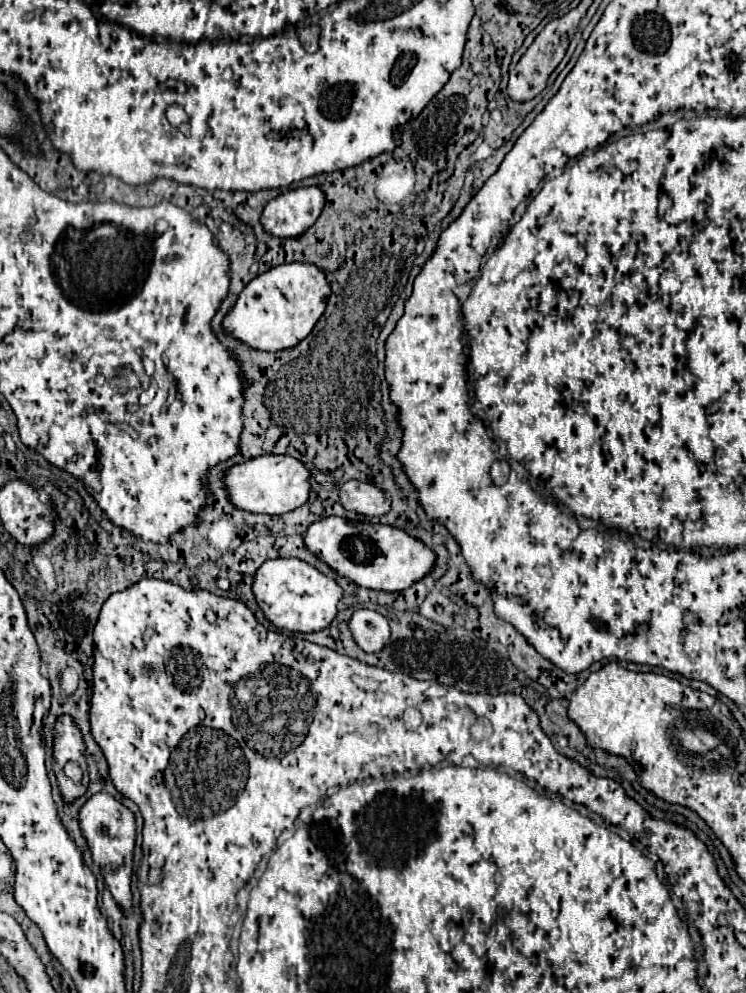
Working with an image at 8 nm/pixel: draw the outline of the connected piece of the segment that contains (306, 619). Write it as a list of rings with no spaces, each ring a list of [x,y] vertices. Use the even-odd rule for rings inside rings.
[[[298,558],[266,560],[254,576],[256,604],[262,608],[268,622],[290,632],[318,632],[330,626],[336,616],[336,606],[342,598],[342,588],[314,566]]]

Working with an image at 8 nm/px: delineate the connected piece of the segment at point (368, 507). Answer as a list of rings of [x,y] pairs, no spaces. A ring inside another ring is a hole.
[[[348,480],[340,486],[340,504],[366,516],[382,516],[390,510],[390,498],[374,484]]]

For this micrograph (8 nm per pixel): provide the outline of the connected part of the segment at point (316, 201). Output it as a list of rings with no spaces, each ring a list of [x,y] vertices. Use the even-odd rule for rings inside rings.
[[[316,186],[288,190],[270,200],[262,212],[262,226],[276,238],[298,238],[320,216],[324,194]]]

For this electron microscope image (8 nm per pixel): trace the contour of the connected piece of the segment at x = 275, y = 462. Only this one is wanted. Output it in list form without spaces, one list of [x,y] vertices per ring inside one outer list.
[[[264,454],[242,464],[234,464],[232,468],[224,470],[224,490],[230,502],[246,512],[252,514],[286,514],[294,508],[302,506],[310,494],[310,474],[302,462],[290,456],[276,456]]]

